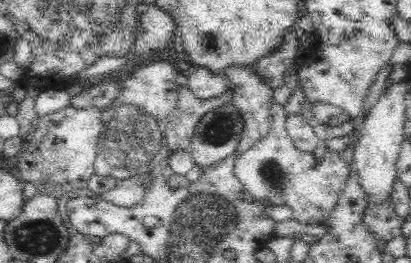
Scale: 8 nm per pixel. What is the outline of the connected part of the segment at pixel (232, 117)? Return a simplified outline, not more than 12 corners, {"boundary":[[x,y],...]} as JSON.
{"boundary":[[232,101],[207,111],[188,150],[203,169],[230,157],[244,118]]}

